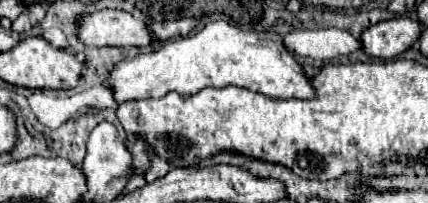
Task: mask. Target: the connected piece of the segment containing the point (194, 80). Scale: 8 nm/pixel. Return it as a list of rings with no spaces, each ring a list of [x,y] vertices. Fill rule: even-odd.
[[[226,21],[208,23],[190,37],[166,41],[152,53],[140,53],[134,59],[120,61],[110,71],[108,85],[114,89],[118,103],[130,99],[164,97],[170,91],[194,95],[206,87],[244,87],[272,99],[312,99],[314,85],[302,65],[286,49],[282,35],[272,31],[240,31]]]

